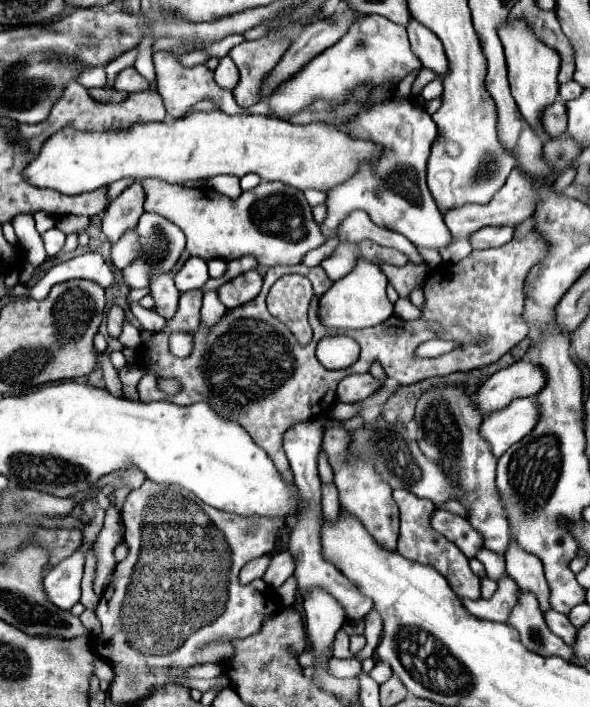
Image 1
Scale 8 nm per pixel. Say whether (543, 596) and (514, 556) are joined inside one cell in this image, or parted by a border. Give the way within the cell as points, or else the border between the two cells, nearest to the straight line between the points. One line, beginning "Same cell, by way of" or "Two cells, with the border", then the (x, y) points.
Same cell, by way of (533, 585)

